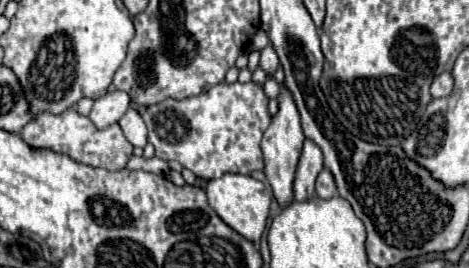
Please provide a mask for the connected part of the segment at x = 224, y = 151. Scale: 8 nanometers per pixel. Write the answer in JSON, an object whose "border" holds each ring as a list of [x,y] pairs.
{"border":[[[252,80],[246,84],[220,82],[198,96],[188,96],[182,100],[162,100],[142,112],[142,118],[148,126],[148,142],[154,144],[156,156],[162,160],[178,160],[184,168],[192,170],[202,180],[214,180],[226,172],[252,174],[254,170],[262,170],[264,160],[260,140],[264,130],[268,128],[268,116],[268,96],[264,94],[262,84]]]}

